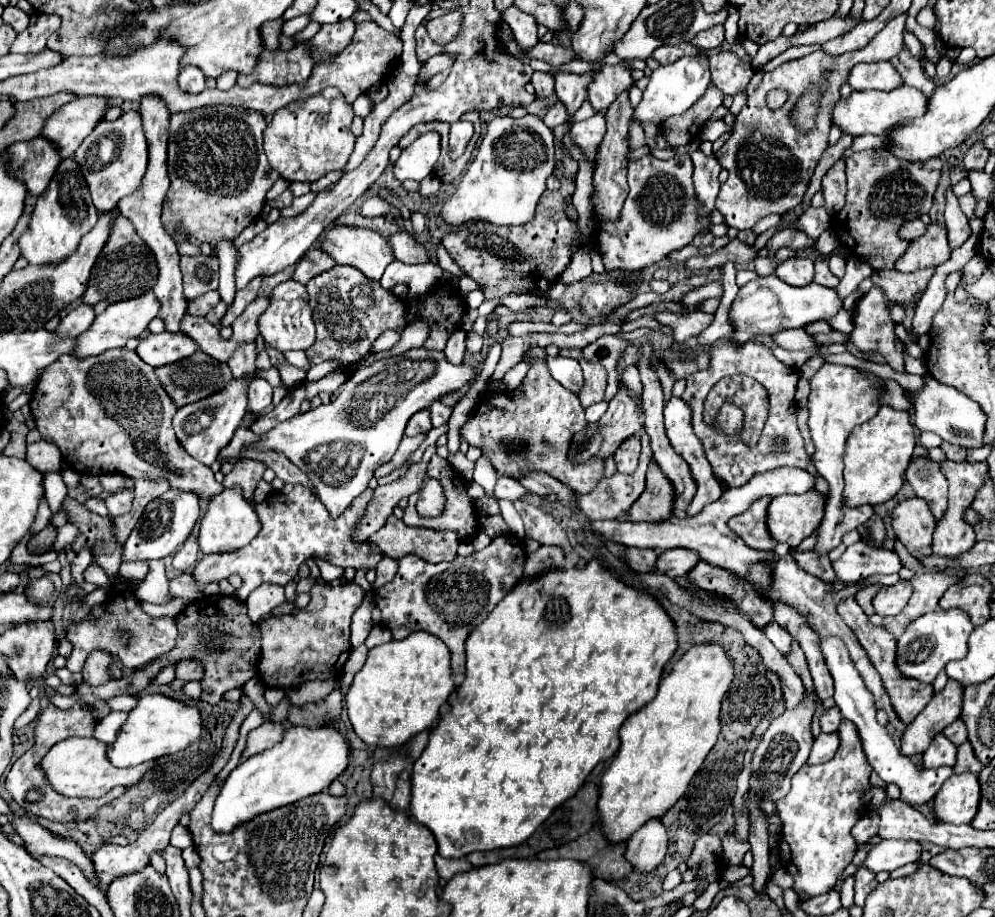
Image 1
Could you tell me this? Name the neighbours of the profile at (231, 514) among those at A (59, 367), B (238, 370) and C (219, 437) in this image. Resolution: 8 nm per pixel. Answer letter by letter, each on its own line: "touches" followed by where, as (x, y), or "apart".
A: touches (218, 494)
B: apart
C: apart

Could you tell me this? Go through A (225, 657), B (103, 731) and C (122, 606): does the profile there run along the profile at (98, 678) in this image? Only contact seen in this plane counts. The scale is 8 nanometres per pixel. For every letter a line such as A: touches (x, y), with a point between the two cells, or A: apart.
A: touches (97, 685)
B: apart
C: touches (93, 651)

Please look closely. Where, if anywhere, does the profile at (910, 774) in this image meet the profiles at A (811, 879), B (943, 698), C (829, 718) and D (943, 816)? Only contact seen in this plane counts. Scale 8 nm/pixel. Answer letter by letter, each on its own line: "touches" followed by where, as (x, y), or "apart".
A: touches (859, 740)
B: touches (904, 754)
C: touches (839, 711)
D: touches (941, 785)

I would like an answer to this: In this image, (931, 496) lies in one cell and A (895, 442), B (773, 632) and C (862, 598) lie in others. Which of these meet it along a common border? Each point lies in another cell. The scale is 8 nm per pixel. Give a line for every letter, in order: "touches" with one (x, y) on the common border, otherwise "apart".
A: touches (906, 470)
B: apart
C: apart

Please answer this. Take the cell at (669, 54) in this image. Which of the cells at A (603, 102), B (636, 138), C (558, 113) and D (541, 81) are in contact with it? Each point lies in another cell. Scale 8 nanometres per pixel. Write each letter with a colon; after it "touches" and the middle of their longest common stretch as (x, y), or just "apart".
A: apart
B: apart
C: apart
D: apart

